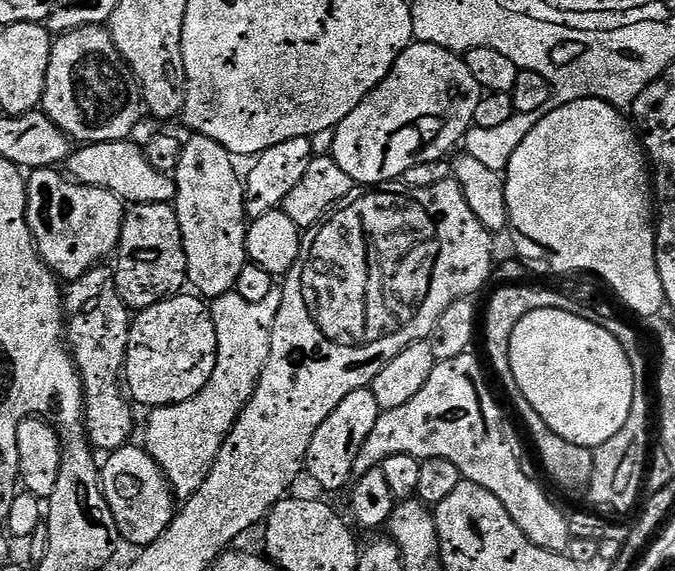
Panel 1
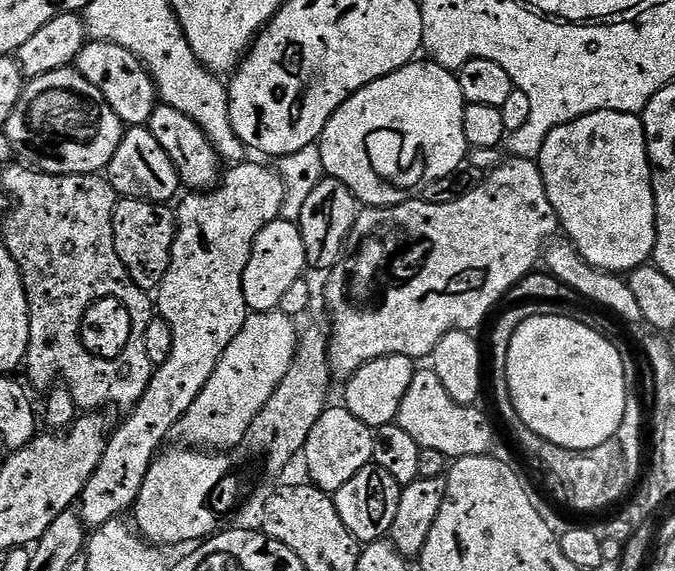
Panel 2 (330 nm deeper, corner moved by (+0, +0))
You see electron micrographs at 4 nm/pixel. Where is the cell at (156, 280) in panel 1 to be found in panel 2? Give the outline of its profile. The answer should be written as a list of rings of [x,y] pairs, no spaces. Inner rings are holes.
[[[127,198],[121,199],[116,206],[114,246],[118,250],[118,258],[122,258],[122,262],[134,283],[145,290],[159,289],[172,261],[172,247],[176,241],[176,212],[168,208],[171,207],[167,203],[151,204],[149,200],[130,200]]]

